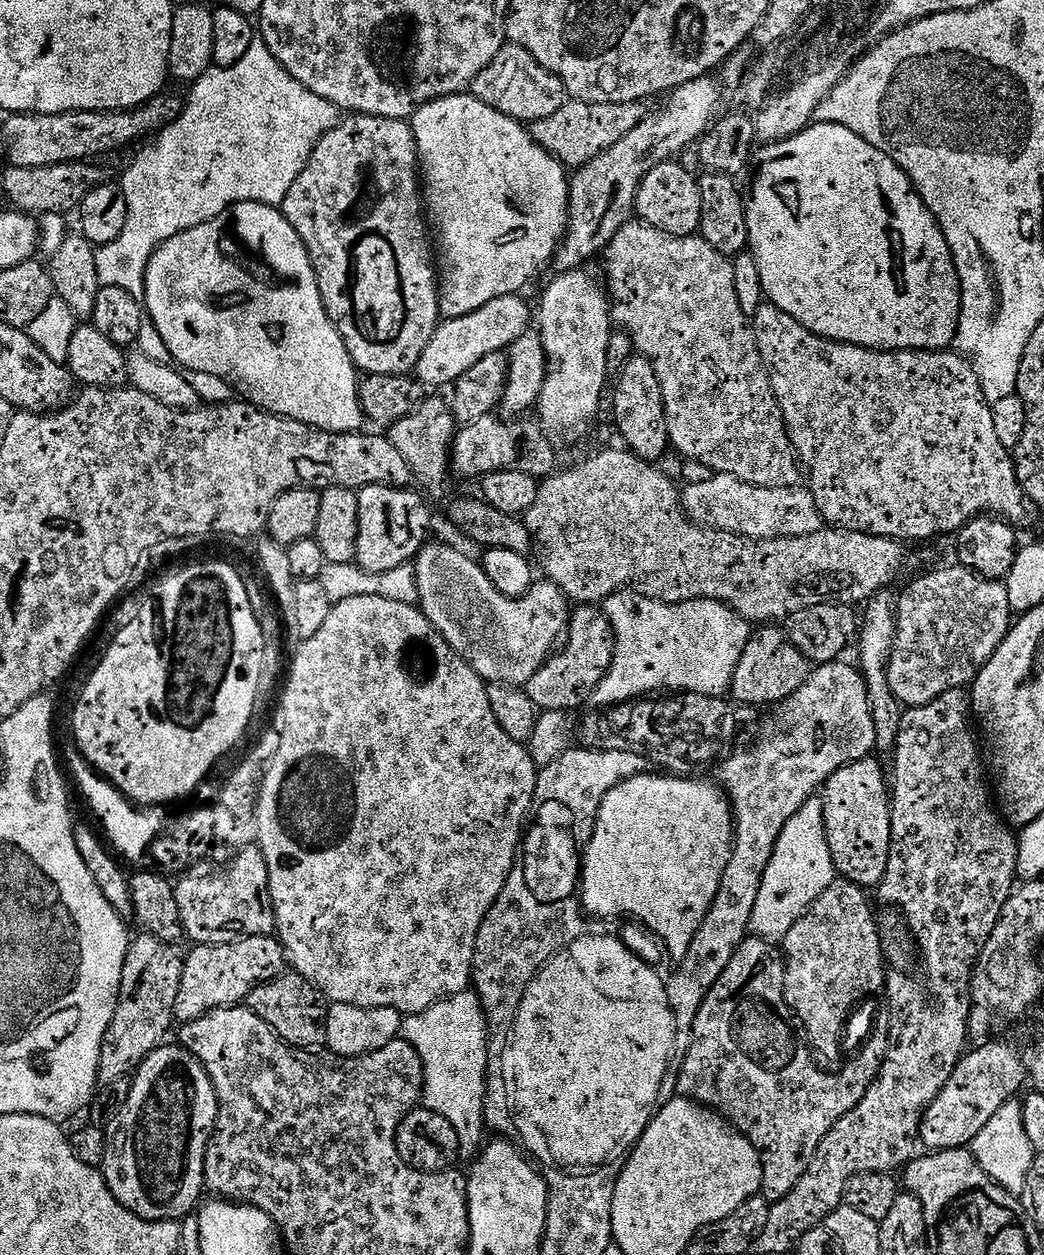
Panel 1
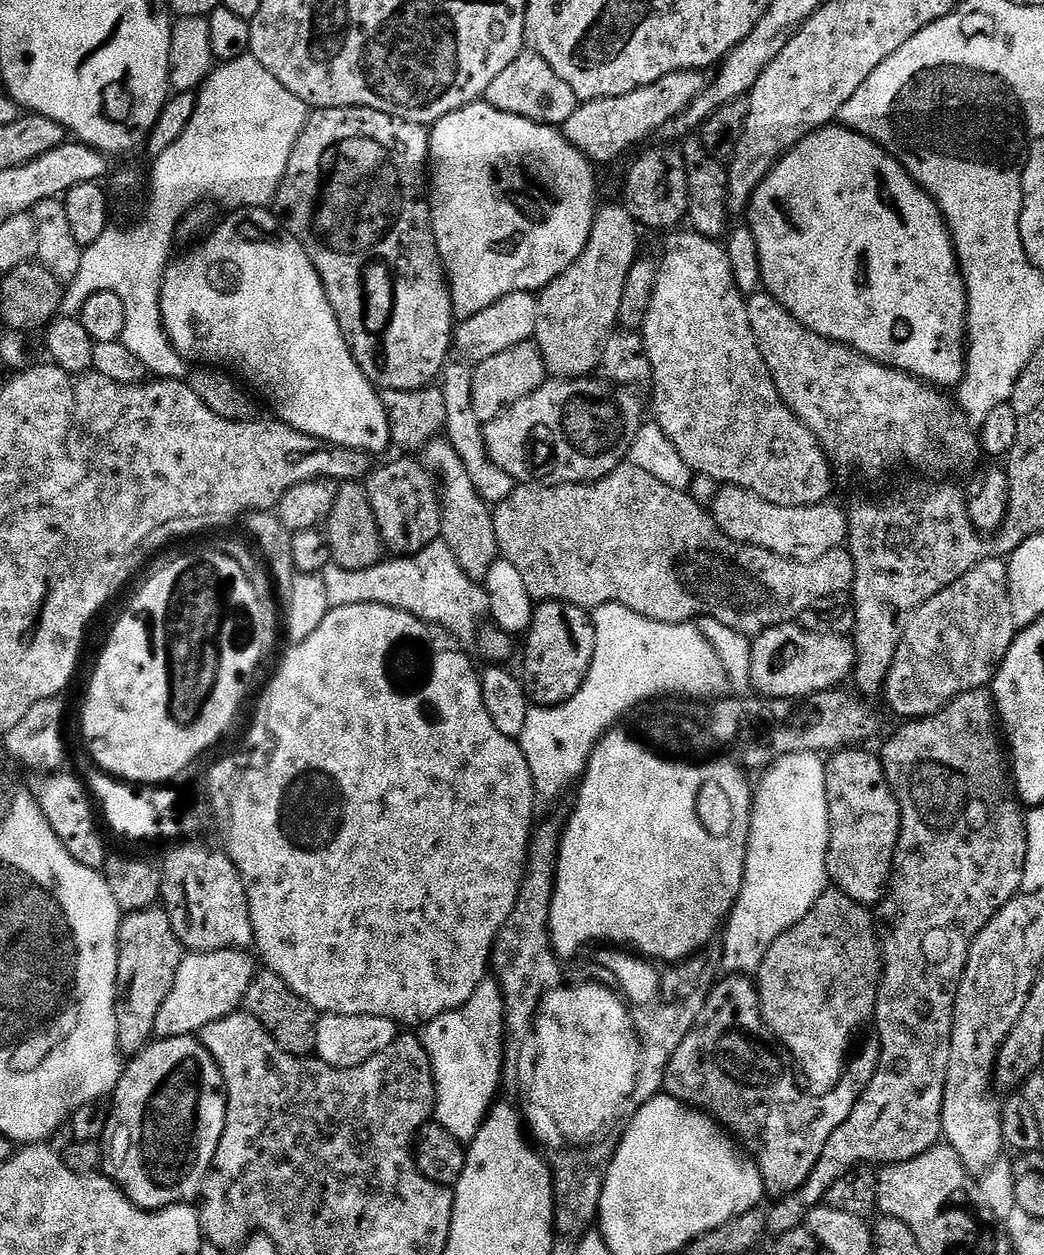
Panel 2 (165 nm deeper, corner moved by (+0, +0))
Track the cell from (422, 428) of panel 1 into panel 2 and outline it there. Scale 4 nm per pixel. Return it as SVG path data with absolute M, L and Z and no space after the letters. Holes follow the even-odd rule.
M447 439L433 440L426 449L426 455L429 460L427 463L434 469L439 483L442 485L443 539L447 540L455 550L456 556L460 559L460 565L466 569L469 576L473 578L487 577L490 566L501 555L500 543L492 521L493 509L480 496L467 472L465 462Z

